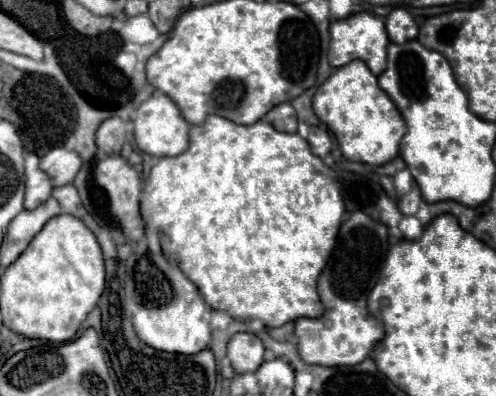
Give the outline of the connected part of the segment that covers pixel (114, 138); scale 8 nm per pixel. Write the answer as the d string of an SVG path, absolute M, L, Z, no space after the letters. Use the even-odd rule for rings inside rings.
M110 117L102 121L102 125L96 129L96 145L104 155L120 153L124 137L126 137L126 123L120 117Z

